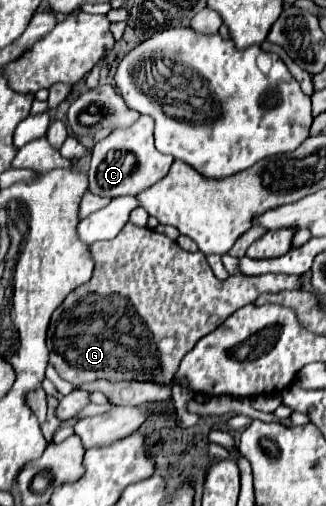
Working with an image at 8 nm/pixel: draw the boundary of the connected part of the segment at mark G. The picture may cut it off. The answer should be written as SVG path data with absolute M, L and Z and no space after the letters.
M128 222L116 238L90 244L90 254L94 260L92 278L66 296L58 310L54 310L48 328L50 364L74 386L82 386L96 378L112 382L154 380L168 384L172 382L180 360L196 340L216 330L232 312L236 312L236 308L254 302L266 292L300 288L298 276L286 274L230 276L218 280L202 252L186 252L172 238L150 228L140 228L132 222Z

